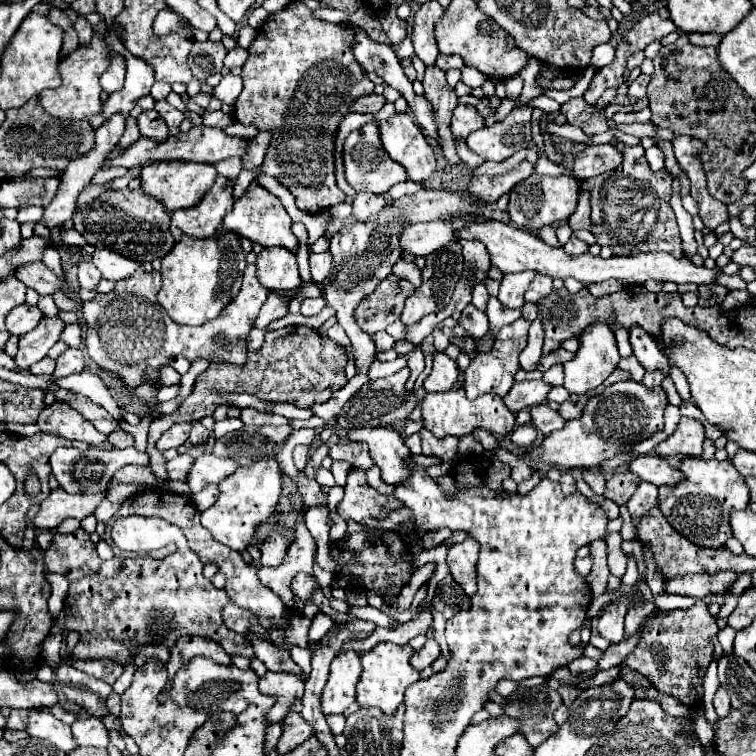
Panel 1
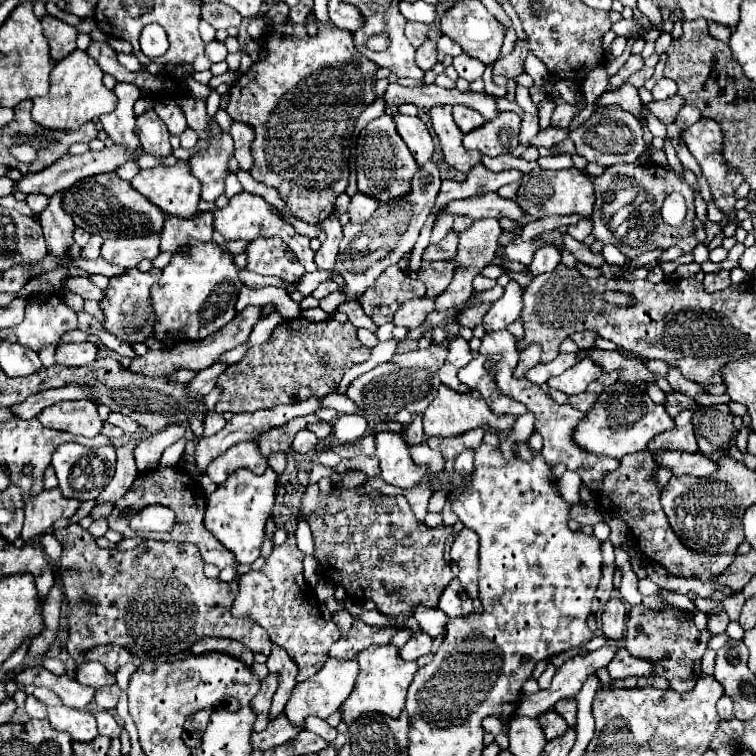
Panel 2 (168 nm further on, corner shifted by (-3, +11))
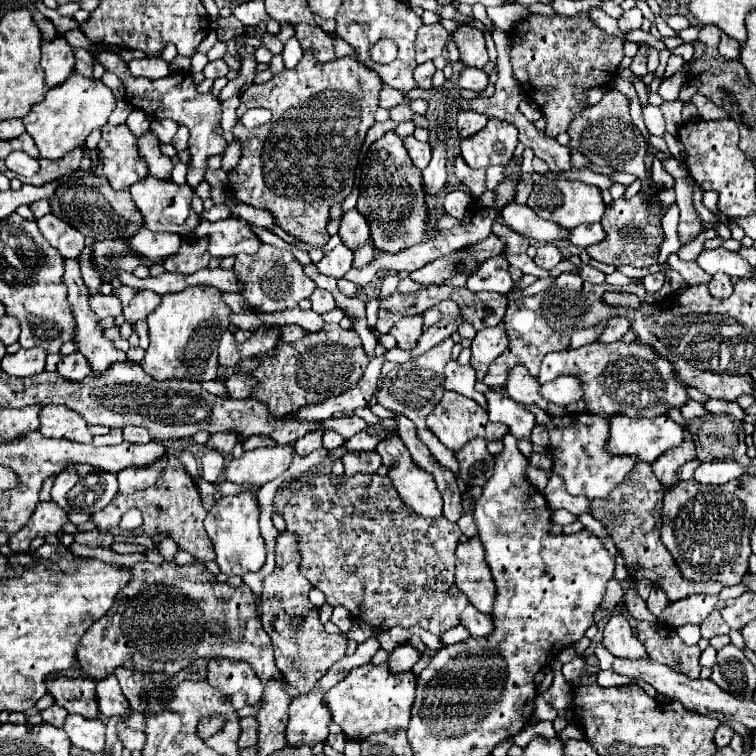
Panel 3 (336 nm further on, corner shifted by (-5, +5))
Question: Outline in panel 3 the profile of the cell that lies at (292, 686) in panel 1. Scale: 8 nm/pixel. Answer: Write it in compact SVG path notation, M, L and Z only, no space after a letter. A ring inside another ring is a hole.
M241 720L241 738L239 746L249 748L257 744L257 720Z

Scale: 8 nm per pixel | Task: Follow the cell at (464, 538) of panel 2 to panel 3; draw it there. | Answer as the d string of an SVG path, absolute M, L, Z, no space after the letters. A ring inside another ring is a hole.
M477 536L457 546L455 584L467 594L467 598L479 612L491 614L491 606L495 600L495 584L491 582L491 572L483 558L483 544Z

